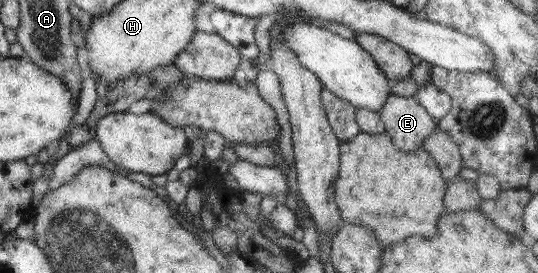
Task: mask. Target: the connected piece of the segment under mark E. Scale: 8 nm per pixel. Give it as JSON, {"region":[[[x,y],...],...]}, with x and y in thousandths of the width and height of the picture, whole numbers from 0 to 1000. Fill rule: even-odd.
{"region":[[[727,344],[704,414],[716,462],[714,487],[747,557],[783,542],[784,520],[814,465],[814,443],[777,381],[771,355]]]}

